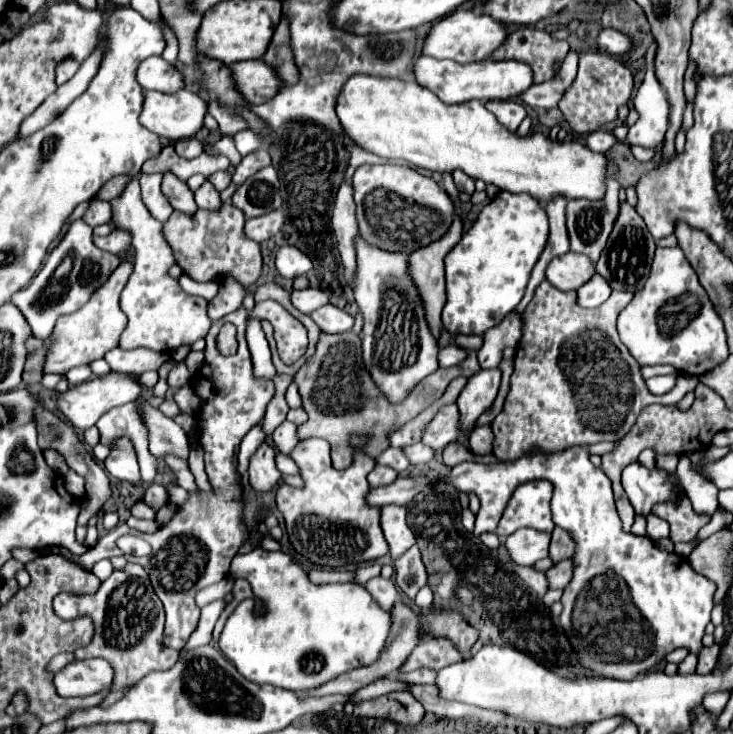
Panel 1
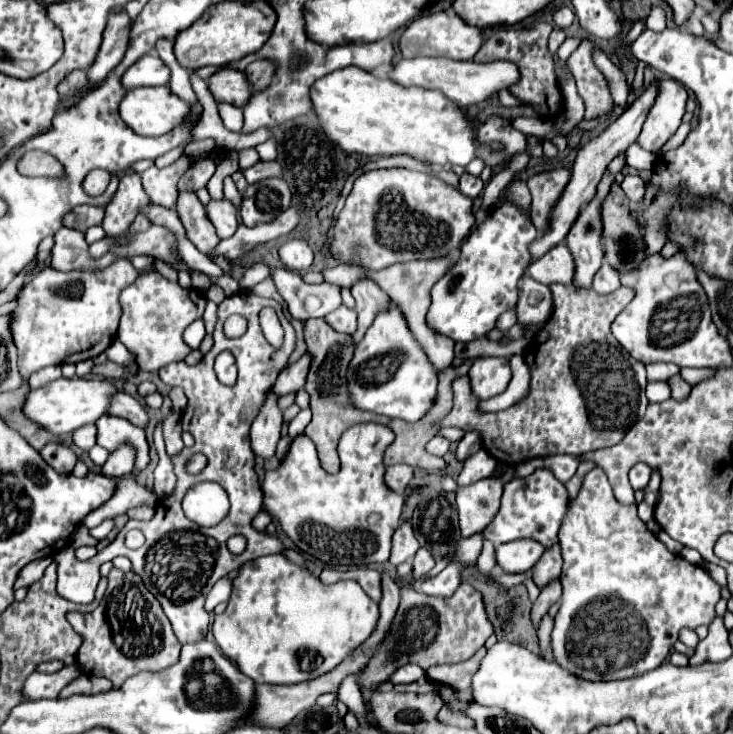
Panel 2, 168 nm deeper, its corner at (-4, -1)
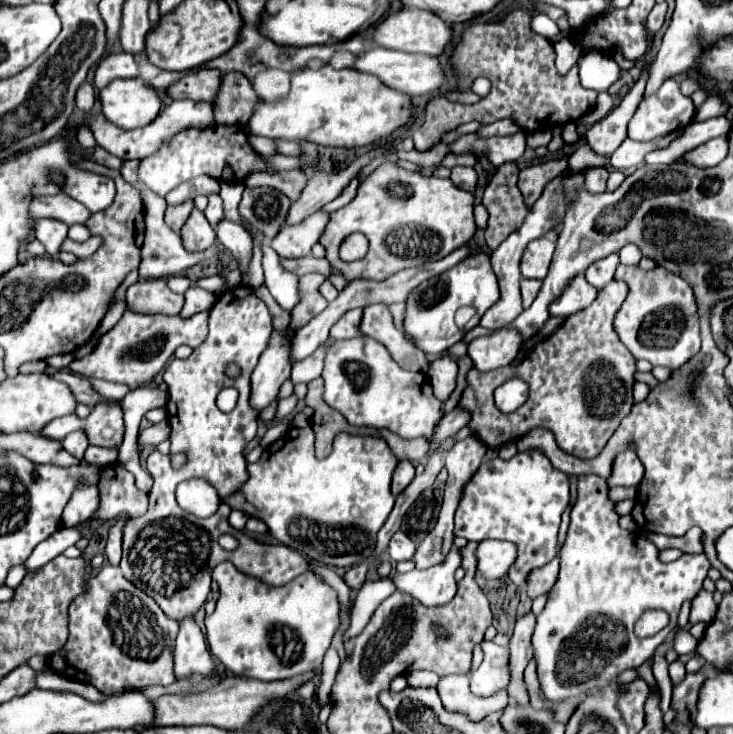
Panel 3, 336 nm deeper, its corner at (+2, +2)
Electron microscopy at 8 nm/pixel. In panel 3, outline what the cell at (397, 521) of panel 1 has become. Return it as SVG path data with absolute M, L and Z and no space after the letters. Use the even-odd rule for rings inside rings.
M395 532L391 542L389 542L389 556L393 562L401 562L401 560L411 560L415 554L415 544L413 540L403 534L403 532Z

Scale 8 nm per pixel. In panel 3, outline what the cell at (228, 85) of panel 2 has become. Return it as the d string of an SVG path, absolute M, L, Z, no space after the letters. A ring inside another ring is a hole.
M199 68L195 72L185 74L181 80L173 82L167 88L167 96L171 100L203 100L213 102L217 94L217 84L221 84L221 72L217 68Z

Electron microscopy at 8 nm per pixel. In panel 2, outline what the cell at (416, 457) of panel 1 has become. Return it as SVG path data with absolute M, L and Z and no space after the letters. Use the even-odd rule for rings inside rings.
M433 437L433 439L427 443L425 449L427 449L431 455L439 455L439 457L443 457L443 455L447 453L447 449L449 449L449 441L443 439L443 437Z

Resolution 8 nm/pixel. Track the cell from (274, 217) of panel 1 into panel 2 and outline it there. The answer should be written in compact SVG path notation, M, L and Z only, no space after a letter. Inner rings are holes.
M289 207L275 221L257 223L255 227L239 225L239 229L229 239L223 239L219 243L217 253L229 257L231 261L237 261L241 255L251 251L253 247L257 247L261 243L267 243L271 239L277 239L281 235L287 235L295 225L297 225L297 211L293 207Z

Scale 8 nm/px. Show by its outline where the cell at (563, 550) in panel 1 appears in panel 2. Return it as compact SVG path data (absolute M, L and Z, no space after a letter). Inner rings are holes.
M555 543L553 547L549 547L549 551L543 553L543 557L539 559L539 563L531 569L533 571L533 581L539 583L539 587L543 587L551 579L555 579L555 577L561 575L561 567L563 567L561 547L559 547L559 543Z

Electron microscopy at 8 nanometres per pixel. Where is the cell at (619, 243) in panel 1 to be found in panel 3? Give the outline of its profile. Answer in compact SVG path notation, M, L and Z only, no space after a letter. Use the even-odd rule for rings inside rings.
M603 166L585 168L585 190L593 192L593 194L605 192L607 176L609 176L609 172L607 172L607 168L603 168Z

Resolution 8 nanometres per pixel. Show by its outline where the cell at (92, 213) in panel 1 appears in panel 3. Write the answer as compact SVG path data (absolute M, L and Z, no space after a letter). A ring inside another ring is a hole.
M55 194L55 196L35 196L29 204L29 216L31 218L55 218L71 224L83 224L89 218L89 210L79 204L77 200L69 198L67 194Z

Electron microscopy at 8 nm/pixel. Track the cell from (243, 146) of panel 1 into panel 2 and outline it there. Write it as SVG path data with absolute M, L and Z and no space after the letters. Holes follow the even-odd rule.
M269 137L265 143L259 143L255 149L257 149L257 153L259 153L259 157L263 161L277 157L277 145L275 145L275 139L273 137Z

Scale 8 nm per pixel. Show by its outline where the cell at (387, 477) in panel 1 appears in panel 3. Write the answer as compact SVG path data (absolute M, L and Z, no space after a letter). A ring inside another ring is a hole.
M401 460L395 468L393 474L393 482L391 482L391 490L395 496L399 496L415 478L415 466L409 460Z

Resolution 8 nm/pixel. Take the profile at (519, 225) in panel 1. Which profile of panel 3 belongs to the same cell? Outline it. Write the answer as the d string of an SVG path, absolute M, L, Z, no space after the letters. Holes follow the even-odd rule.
M473 252L473 256L457 264L457 268L451 268L441 276L425 280L409 292L405 300L407 306L403 316L403 330L419 350L423 350L425 354L439 354L443 350L449 350L459 340L463 340L463 336L479 324L485 310L491 308L497 302L497 298L497 278L493 276L489 256ZM461 306L473 306L477 310L477 314L467 322L465 328L459 328L455 324L455 312Z

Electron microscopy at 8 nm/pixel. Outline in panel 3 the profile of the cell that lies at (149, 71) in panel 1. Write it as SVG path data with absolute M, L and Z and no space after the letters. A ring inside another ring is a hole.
M127 52L107 54L95 68L95 86L101 90L109 80L115 78L135 78L139 76L137 62Z

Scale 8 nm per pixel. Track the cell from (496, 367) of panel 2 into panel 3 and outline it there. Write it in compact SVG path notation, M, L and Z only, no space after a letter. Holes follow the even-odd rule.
M503 326L489 336L479 336L469 344L469 356L473 366L481 372L489 372L507 366L523 348L523 336L519 330Z

